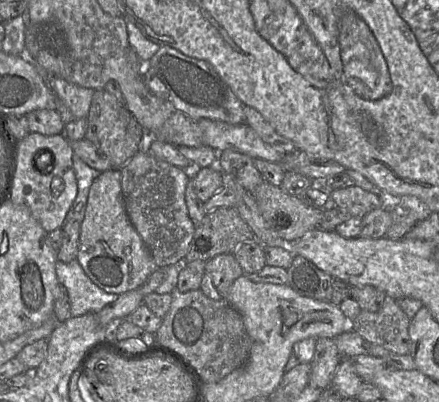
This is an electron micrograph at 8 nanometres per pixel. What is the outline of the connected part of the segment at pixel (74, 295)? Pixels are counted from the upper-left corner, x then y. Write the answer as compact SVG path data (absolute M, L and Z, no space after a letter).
M79 262L55 263L58 282L68 293L71 317L86 313L98 313L104 306L117 300L117 294L106 293L96 286L85 274Z

